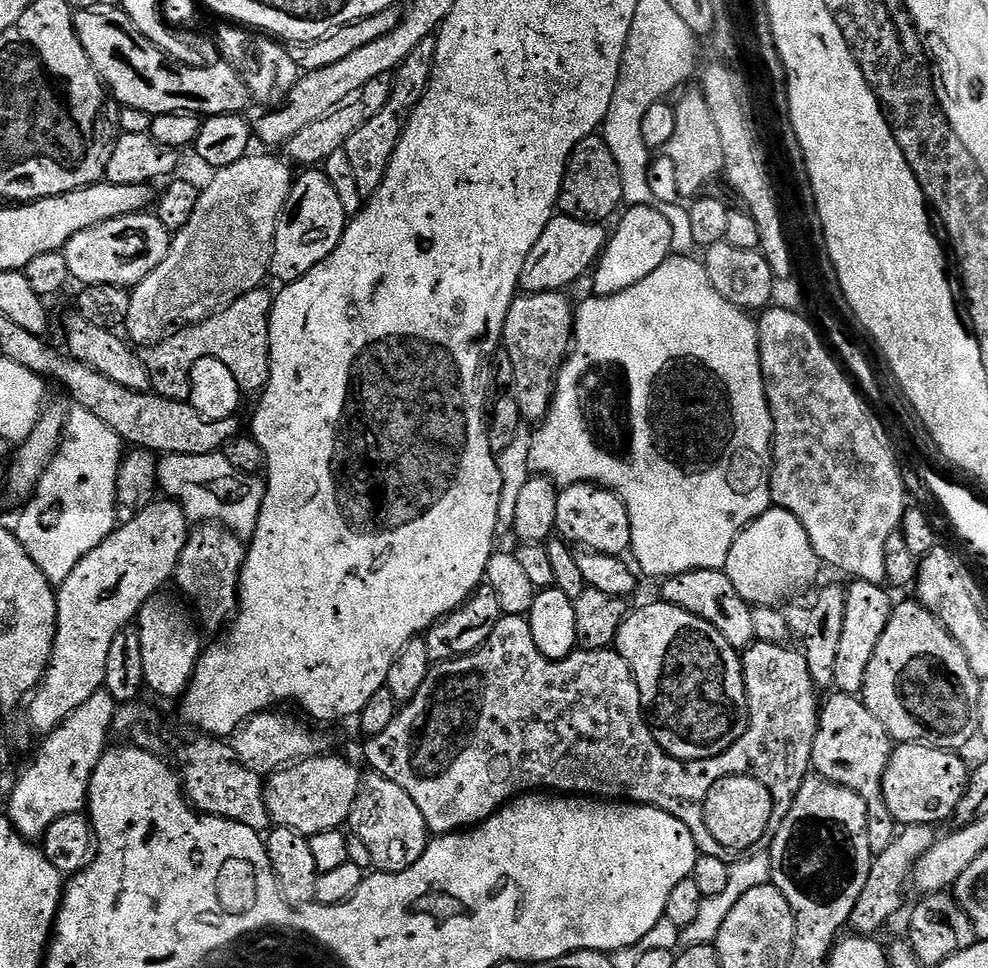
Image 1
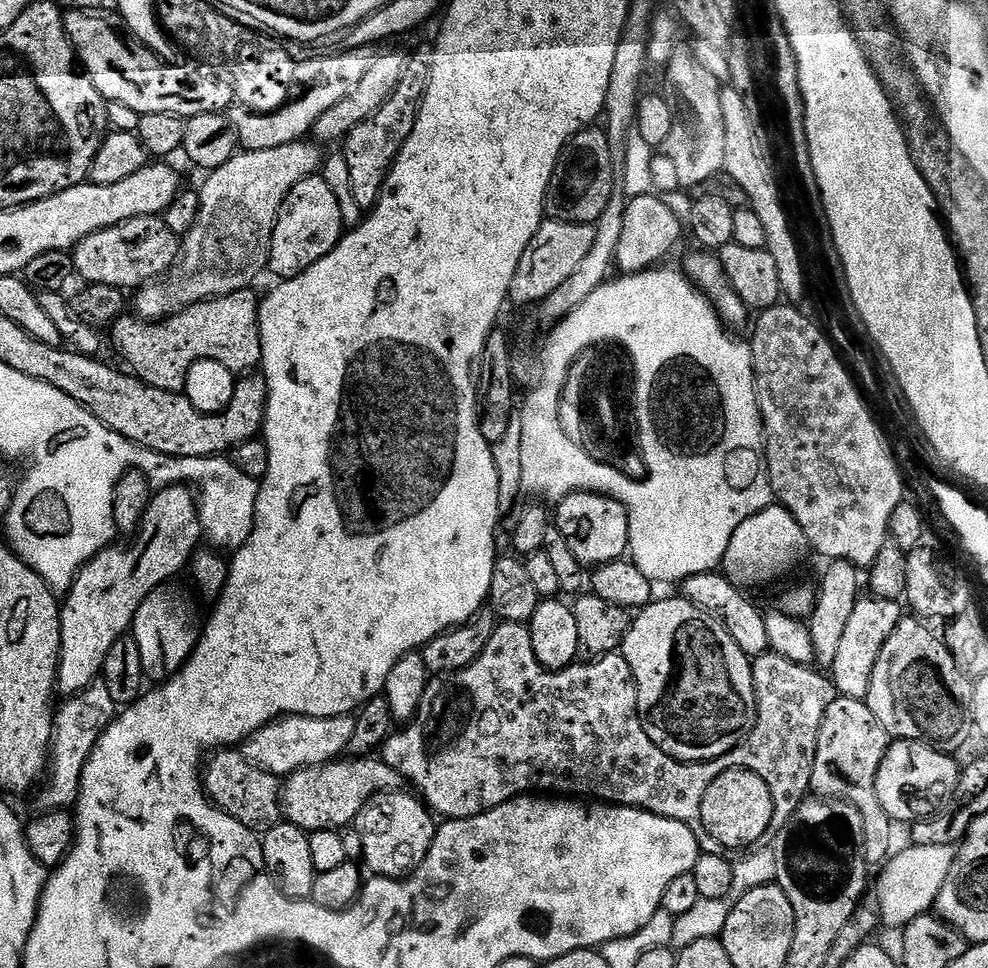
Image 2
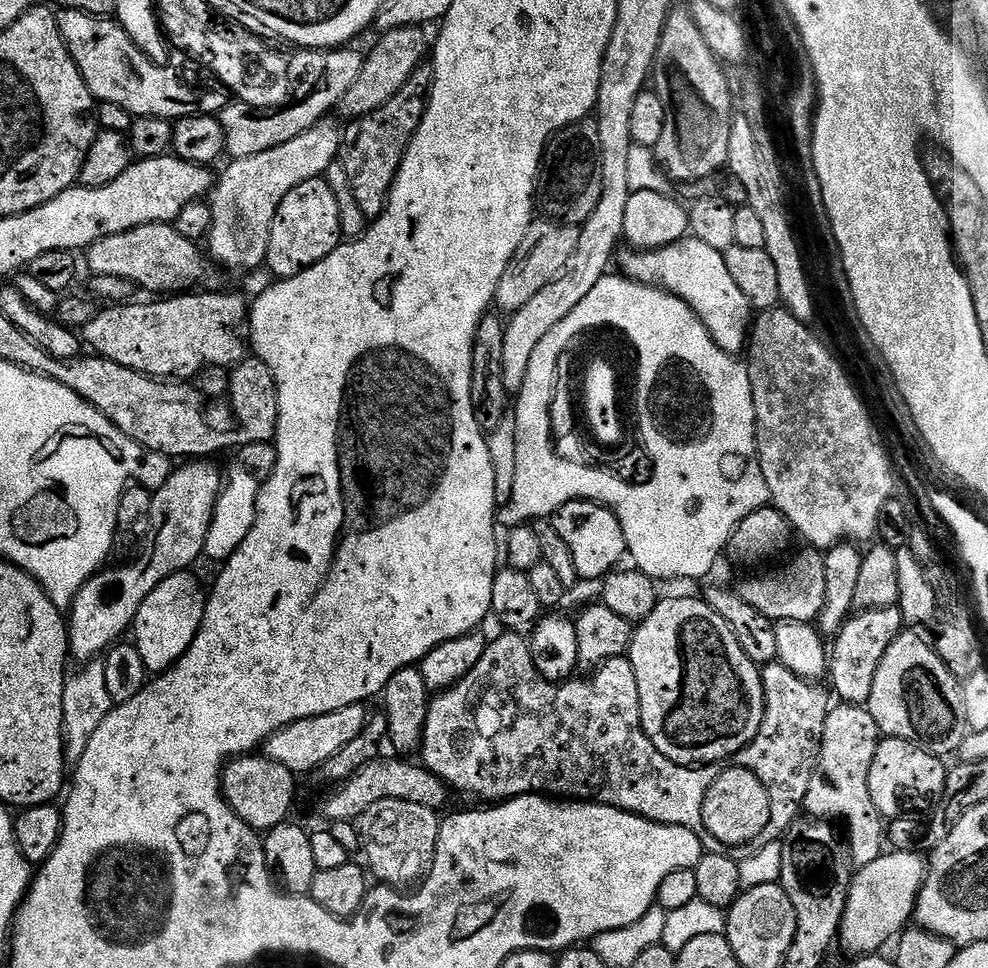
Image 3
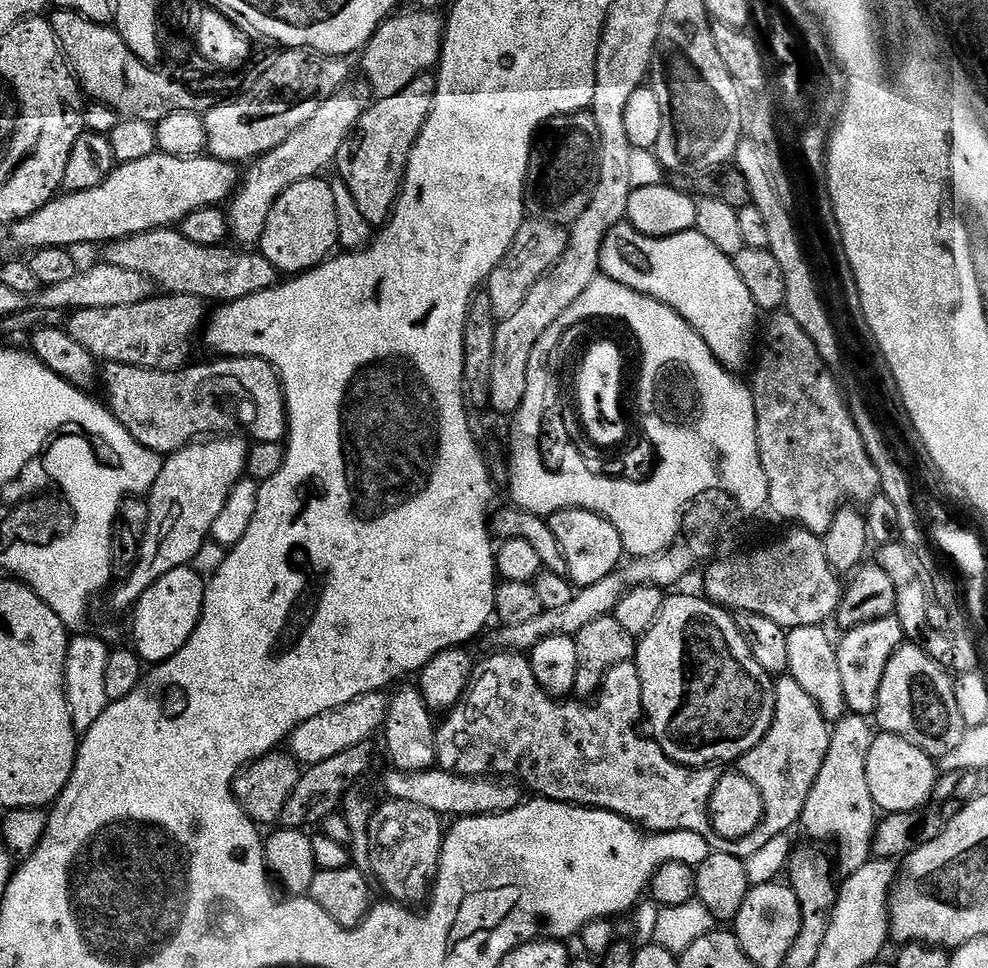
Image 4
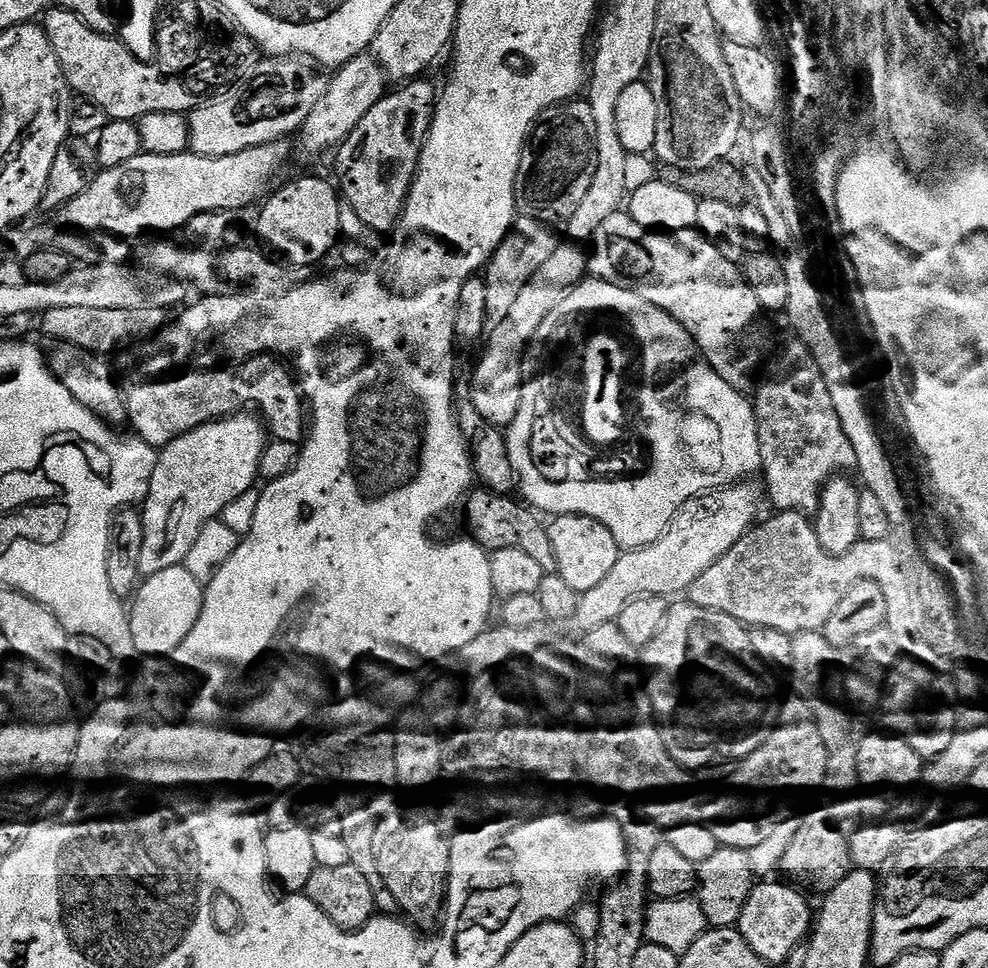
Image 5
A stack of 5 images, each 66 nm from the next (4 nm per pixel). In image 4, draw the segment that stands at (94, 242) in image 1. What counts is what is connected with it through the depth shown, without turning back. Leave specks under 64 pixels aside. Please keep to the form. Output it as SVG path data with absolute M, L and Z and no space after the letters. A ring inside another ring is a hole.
M175 227L155 228L142 234L126 236L123 240L113 240L103 252L103 259L110 266L122 266L122 270L146 274L146 278L150 278L153 285L160 287L161 284L165 293L197 296L205 302L241 300L250 294L277 287L278 284L276 267L260 255L259 251L240 250L240 253L236 253L231 252L228 246L198 246Z

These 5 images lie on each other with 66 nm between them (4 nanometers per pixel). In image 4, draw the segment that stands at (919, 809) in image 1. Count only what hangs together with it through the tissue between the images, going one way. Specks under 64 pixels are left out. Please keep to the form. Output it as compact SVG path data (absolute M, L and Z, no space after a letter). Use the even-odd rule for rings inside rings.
M889 732L873 735L872 745L866 754L866 786L870 786L870 798L874 798L881 813L906 812L915 814L919 808L927 809L936 789L938 764L918 746L906 742Z

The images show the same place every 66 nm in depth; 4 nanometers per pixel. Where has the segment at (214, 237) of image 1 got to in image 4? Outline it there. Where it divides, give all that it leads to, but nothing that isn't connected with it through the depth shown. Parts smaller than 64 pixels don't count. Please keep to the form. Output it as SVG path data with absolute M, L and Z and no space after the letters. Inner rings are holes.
M349 90L335 92L306 122L306 126L298 126L282 146L270 150L264 156L251 161L252 168L243 173L242 179L227 205L228 230L231 239L237 240L240 246L259 245L262 230L266 228L266 218L278 202L278 198L287 188L303 180L314 180L321 175L323 168L331 169L348 136L356 129L360 116L364 113L365 101L360 101Z

